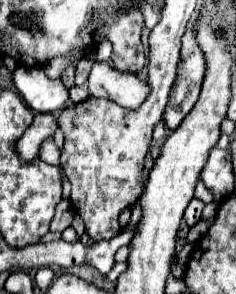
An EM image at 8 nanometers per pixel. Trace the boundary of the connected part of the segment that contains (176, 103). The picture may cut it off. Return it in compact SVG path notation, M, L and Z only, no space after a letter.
M187 29L183 35L181 63L177 67L177 79L173 83L171 99L163 113L163 121L169 129L179 127L183 117L197 103L201 83L203 83L203 73L205 73L205 61L195 41L195 29Z

